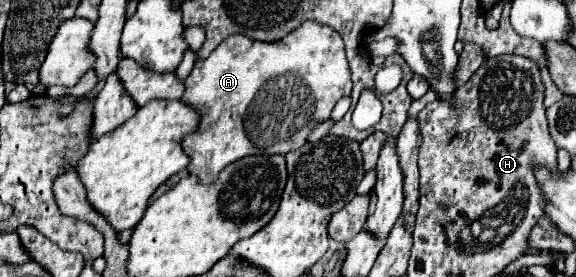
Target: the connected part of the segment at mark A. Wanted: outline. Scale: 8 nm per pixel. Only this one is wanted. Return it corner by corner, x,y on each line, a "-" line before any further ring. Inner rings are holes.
304,21
284,39
266,43
254,41
246,35
232,35
224,39
208,59
196,61
192,73
186,77
184,97
188,103
202,109
198,131
184,137
184,151
190,155
188,171
202,183
214,183
218,173
248,155
286,155
300,149
308,135
330,117
336,101
350,95
350,67
344,55
344,41
340,33
318,21

